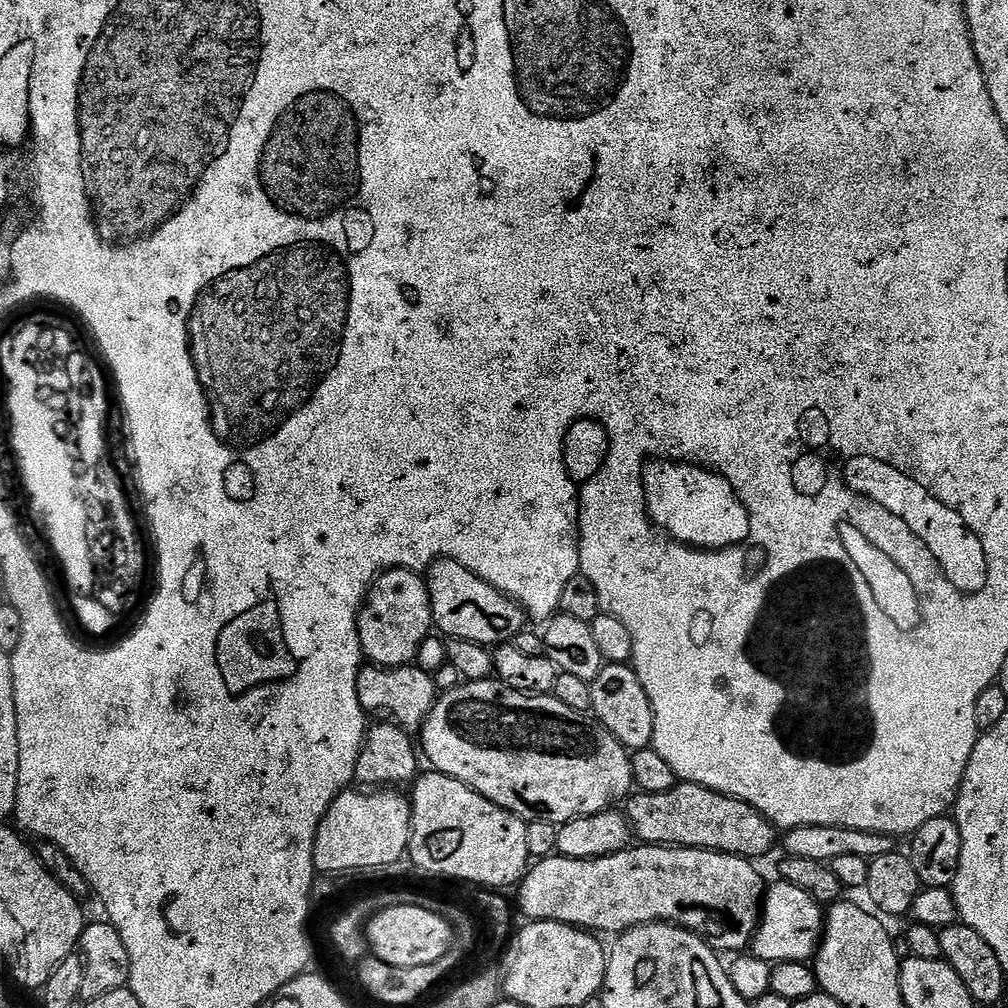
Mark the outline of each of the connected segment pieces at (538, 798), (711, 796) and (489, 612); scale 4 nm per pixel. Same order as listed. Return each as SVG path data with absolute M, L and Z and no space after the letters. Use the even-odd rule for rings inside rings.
M496 678L469 680L460 683L454 690L439 693L436 697L435 706L432 707L430 714L424 719L424 726L418 733L418 744L422 749L423 759L427 763L429 760L432 763L429 765L435 771L446 774L450 778L470 786L475 792L482 794L490 802L502 806L505 810L519 816L525 822L530 820L548 820L552 824L559 826L579 816L593 816L599 812L606 812L613 806L619 805L616 803L620 799L623 801L634 788L632 757L629 749L623 748L614 738L614 734L610 734L599 722L578 710L570 710L570 706L562 706L562 702L558 702L555 696L551 694L547 696L533 696L527 692L519 692L513 688L507 688L505 684L501 684L499 679Z
M677 782L665 792L640 792L633 795L627 804L631 835L635 839L637 836L640 839L637 841L644 846L704 848L707 852L757 858L778 844L776 825L771 824L757 808L732 796L703 788L700 784Z
M441 558L434 561L426 570L426 583L432 607L432 623L437 629L441 628L439 631L445 637L485 646L499 646L515 641L516 635L525 631L524 609L456 560Z

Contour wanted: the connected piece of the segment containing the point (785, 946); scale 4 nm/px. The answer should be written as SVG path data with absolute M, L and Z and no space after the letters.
M775 882L776 884L769 883L767 885L766 891L764 893L764 898L762 901L762 911L760 914L760 919L756 926L756 933L752 936L752 942L750 945L751 955L767 960L769 964L781 964L789 960L790 962L808 962L813 959L816 955L816 949L820 946L820 937L824 930L824 917L826 915L825 909L818 902L814 902L814 898L810 898L810 894L806 894L806 890L798 890L798 886L790 886L789 884L783 882Z

